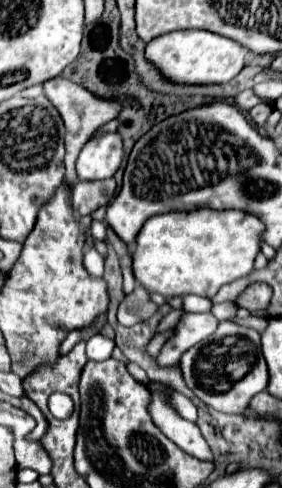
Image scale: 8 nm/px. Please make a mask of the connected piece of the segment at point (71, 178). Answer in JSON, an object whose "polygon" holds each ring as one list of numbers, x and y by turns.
{"polygon":[[54,77,50,81,44,83,44,95,56,105,56,109,60,111,62,119,64,119,64,125,66,125,66,157,64,157,64,163,66,163,66,177,64,181,74,185,76,183,76,171,74,171,74,163,78,159,78,153,80,149,84,147,84,143,92,137,92,133,106,125,108,121,112,121,114,117,120,115,122,111,122,101,120,99,102,99,102,97,96,97,94,93,90,93,86,87,78,85,78,83,72,83,64,77]]}

